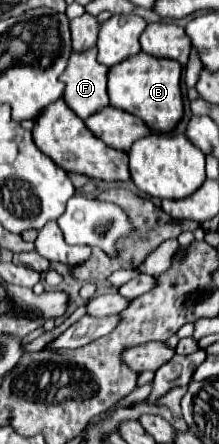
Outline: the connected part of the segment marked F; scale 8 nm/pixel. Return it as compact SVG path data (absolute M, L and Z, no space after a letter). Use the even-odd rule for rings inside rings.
M97 49L73 53L61 81L65 83L63 99L69 109L83 121L109 105L107 67L97 63Z

